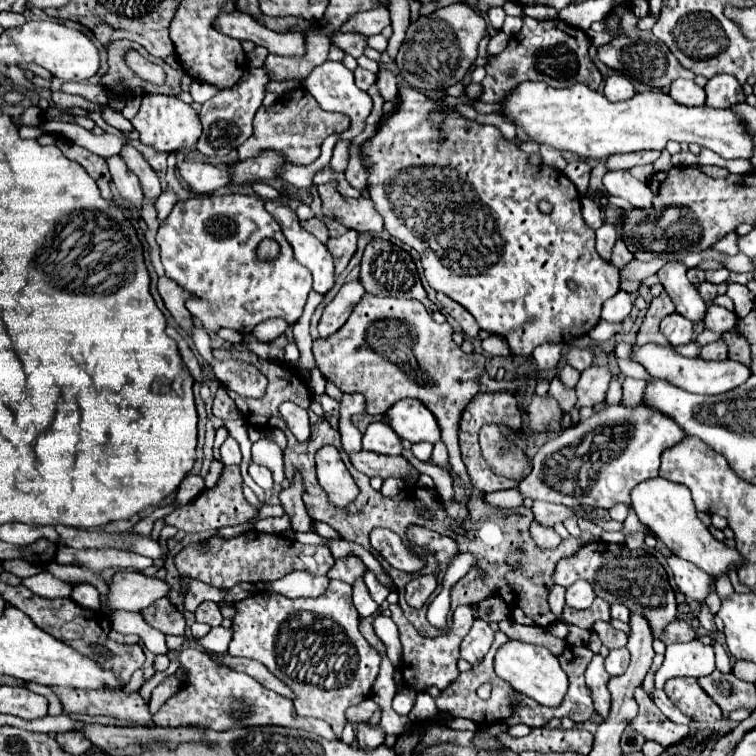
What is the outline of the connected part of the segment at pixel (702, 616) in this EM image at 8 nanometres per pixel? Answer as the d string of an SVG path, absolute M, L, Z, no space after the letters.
M702 603L702 605L700 605L700 611L698 611L698 617L696 617L699 623L707 630L716 631L714 617L715 616L710 613L708 605Z

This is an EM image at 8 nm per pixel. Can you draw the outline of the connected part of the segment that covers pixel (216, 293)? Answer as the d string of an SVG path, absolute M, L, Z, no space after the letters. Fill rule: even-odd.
M228 193L222 197L194 197L188 201L178 201L164 221L164 225L158 229L156 241L160 245L160 257L166 271L166 277L176 281L184 291L194 293L198 299L188 299L186 309L192 313L192 317L208 331L214 333L222 327L236 329L238 333L246 335L252 333L252 329L270 319L270 317L282 317L290 325L294 325L304 309L306 297L312 289L312 275L302 267L286 243L286 237L282 235L278 223L274 217L264 209L264 199L258 195L240 195L240 193ZM262 239L276 239L280 243L280 255L274 261L260 261L256 257L258 243Z

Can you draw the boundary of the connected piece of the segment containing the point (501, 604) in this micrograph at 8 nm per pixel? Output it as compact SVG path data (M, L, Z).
M492 595L492 597L478 603L478 609L474 615L486 623L498 623L498 621L510 617L510 609L502 597Z

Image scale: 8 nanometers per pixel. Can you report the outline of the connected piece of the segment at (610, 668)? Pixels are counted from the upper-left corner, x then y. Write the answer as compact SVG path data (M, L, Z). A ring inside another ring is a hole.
M622 647L622 649L612 649L610 655L606 657L604 665L606 665L606 671L612 677L616 677L616 675L622 675L622 671L626 671L628 661L630 661L630 653Z

